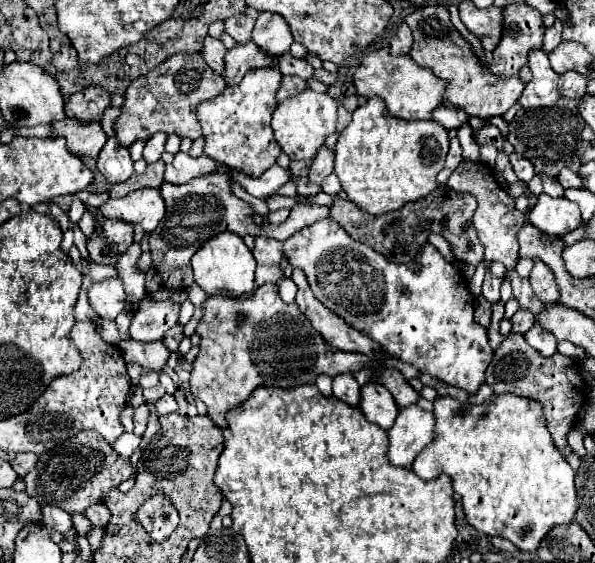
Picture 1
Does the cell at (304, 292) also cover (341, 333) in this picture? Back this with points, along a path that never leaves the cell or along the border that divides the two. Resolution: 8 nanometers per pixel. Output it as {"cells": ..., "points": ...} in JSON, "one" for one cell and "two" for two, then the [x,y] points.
{"cells":"one","points":[[323,313]]}

